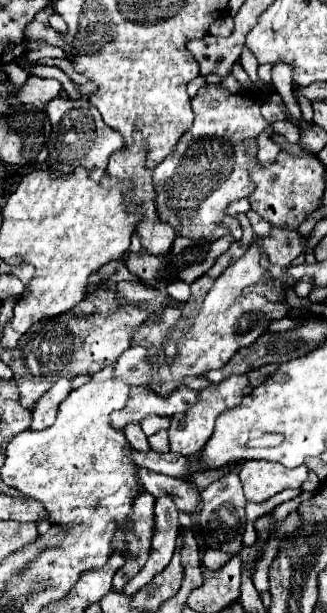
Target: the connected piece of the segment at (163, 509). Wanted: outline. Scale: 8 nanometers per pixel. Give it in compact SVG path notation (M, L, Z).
M162 495L156 499L154 513L156 513L156 525L154 525L154 537L152 537L152 555L142 567L142 571L126 583L124 587L126 595L136 595L136 591L142 589L156 573L160 573L174 555L176 535L180 529L178 507L170 495Z

